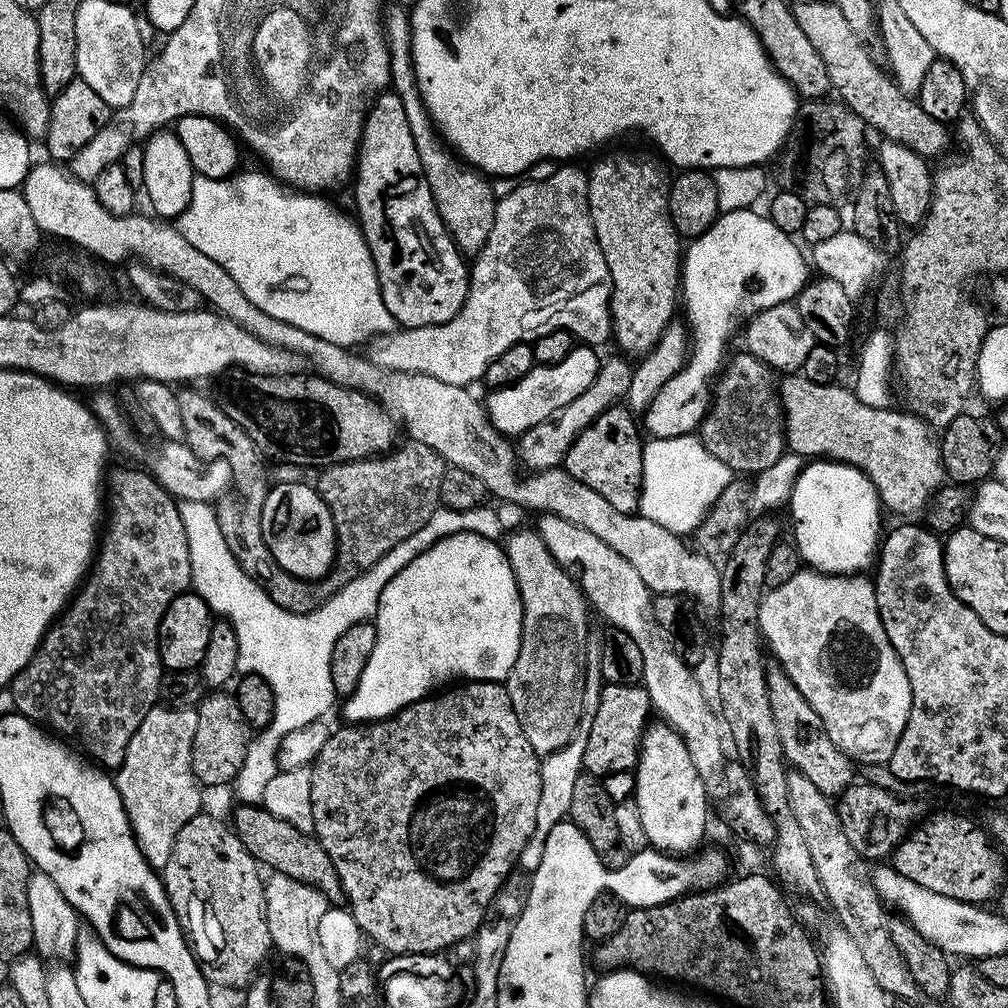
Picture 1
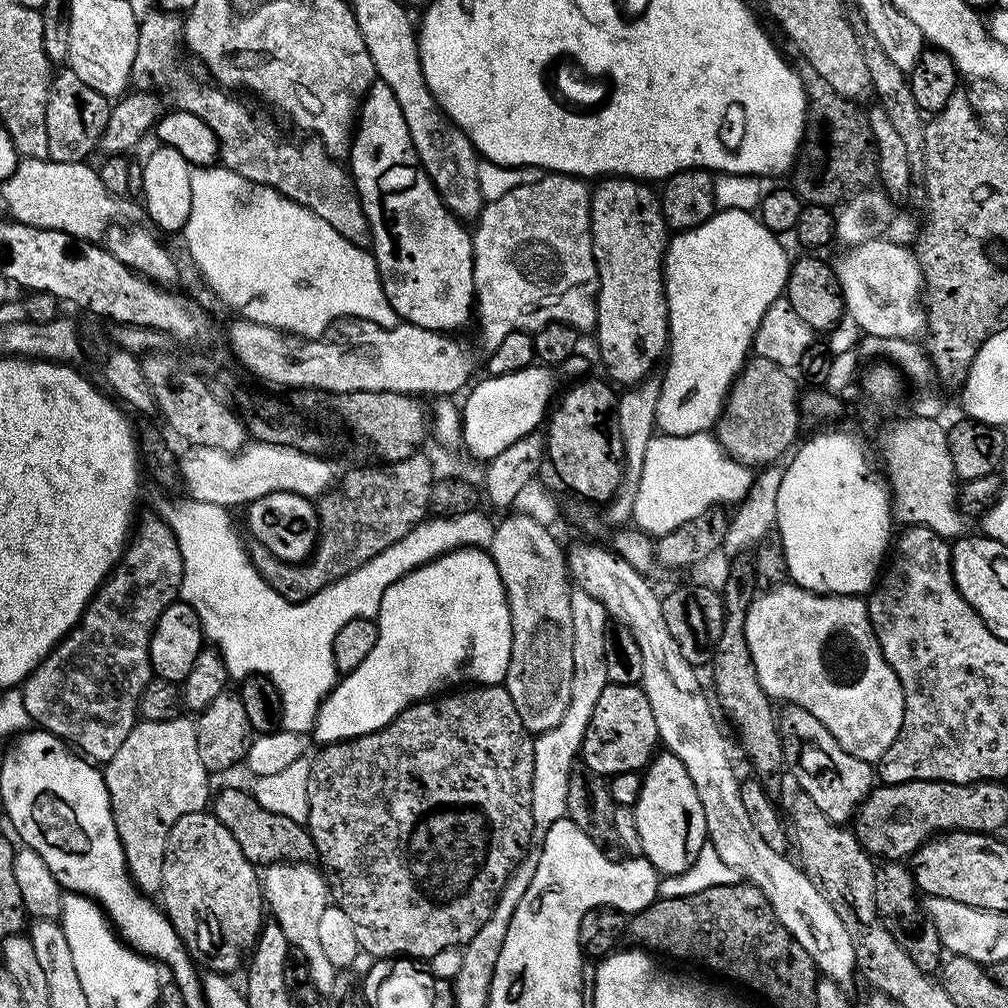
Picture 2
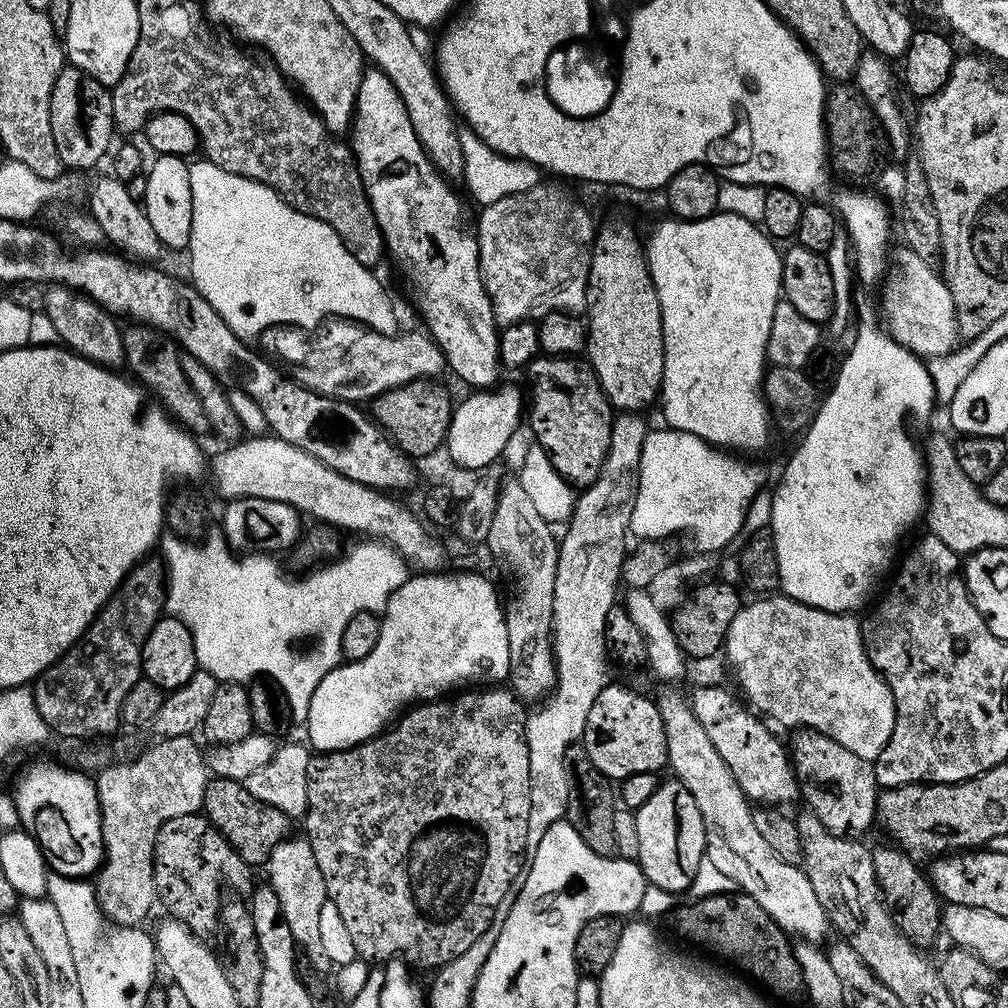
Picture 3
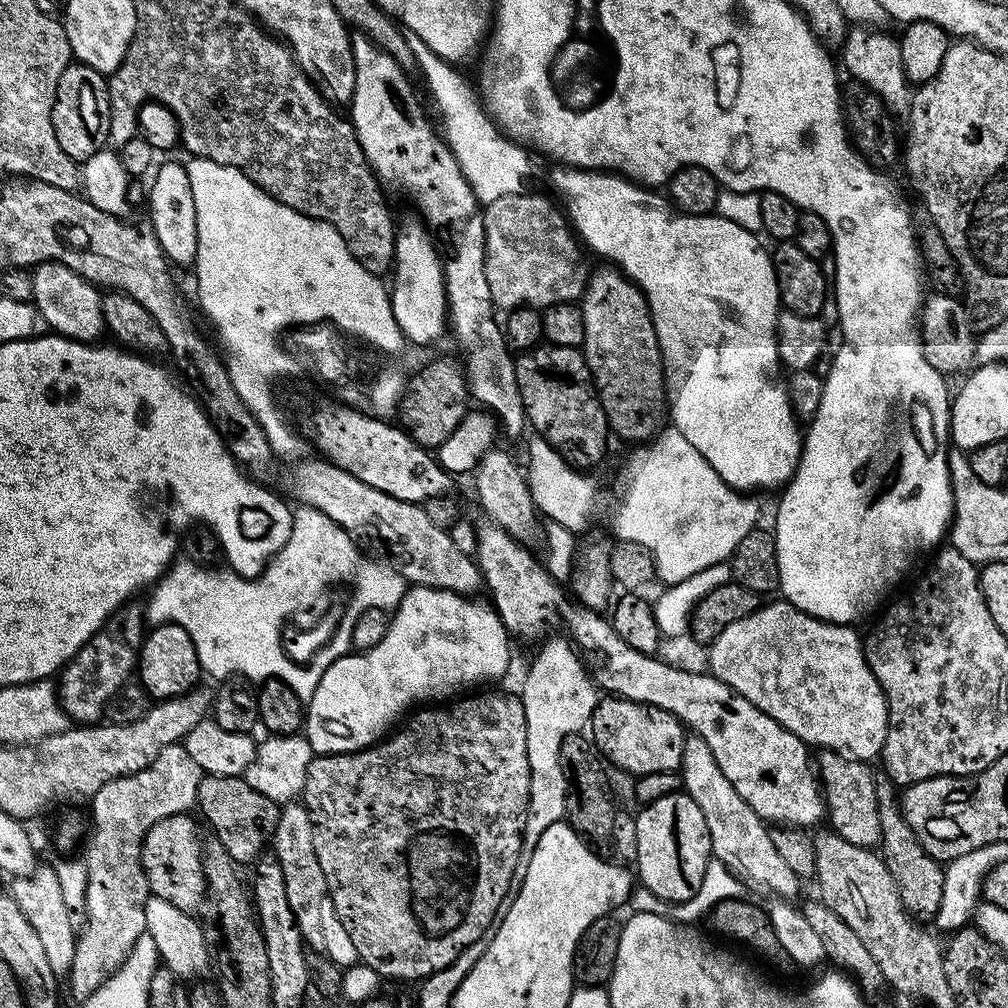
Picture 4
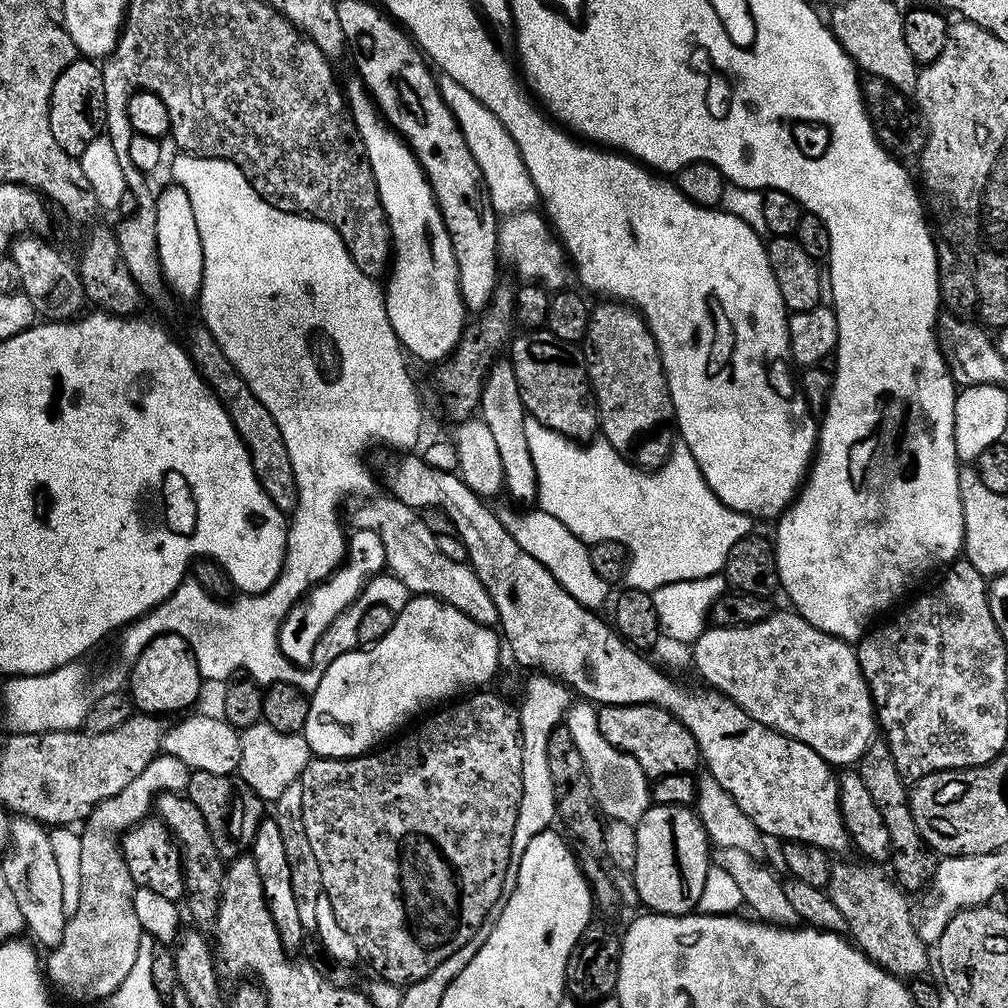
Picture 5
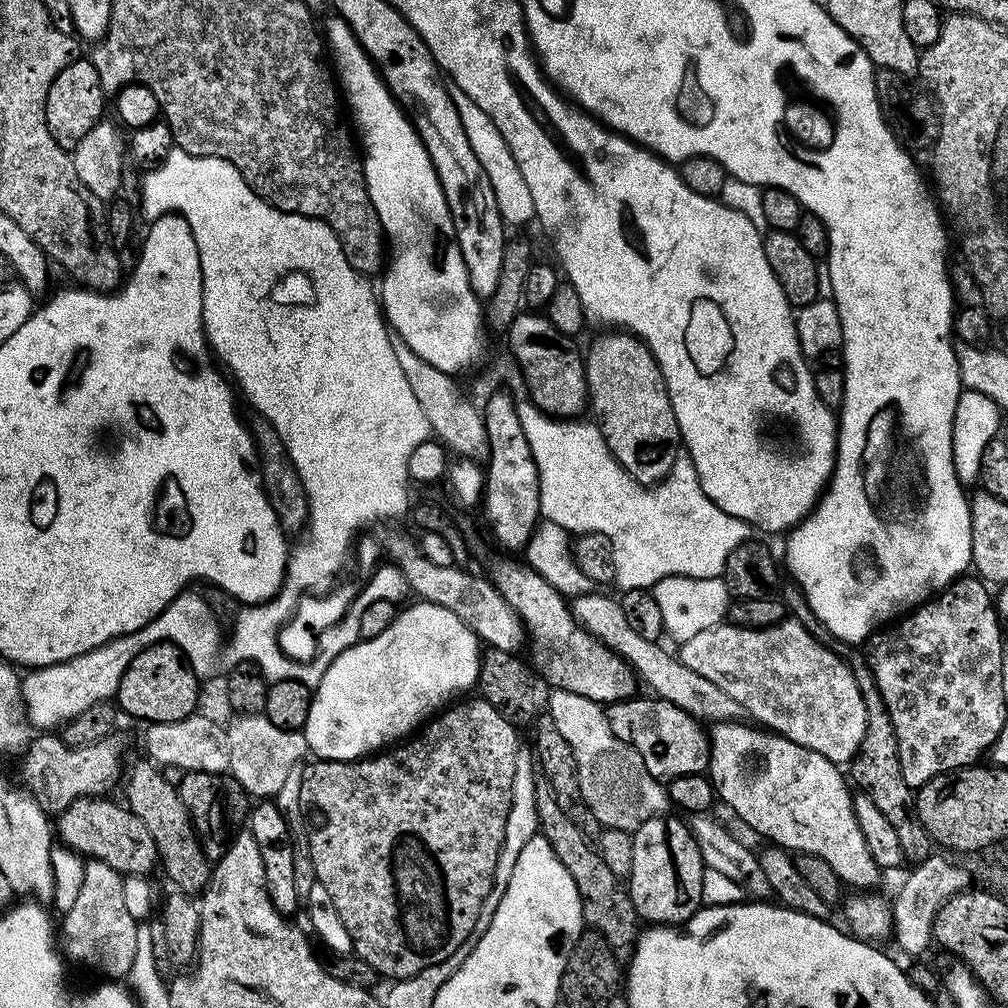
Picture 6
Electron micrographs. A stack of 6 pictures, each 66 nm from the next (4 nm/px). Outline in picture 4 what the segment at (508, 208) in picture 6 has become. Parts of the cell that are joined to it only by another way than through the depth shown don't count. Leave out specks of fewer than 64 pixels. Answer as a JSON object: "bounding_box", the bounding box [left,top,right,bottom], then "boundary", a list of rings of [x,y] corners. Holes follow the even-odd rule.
{"bounding_box":[414,43,532,206],"boundary":[[[417,43],[414,48],[417,57],[425,56],[424,76],[428,79],[428,92],[440,111],[440,120],[444,123],[442,135],[448,141],[448,147],[456,155],[463,174],[470,182],[474,194],[481,205],[487,206],[506,198],[509,194],[525,191],[524,183],[532,172],[528,161],[529,153],[515,140],[509,140],[492,117],[484,110],[484,105],[468,86],[467,82],[456,73],[457,69],[440,56],[429,54],[428,47]]]}

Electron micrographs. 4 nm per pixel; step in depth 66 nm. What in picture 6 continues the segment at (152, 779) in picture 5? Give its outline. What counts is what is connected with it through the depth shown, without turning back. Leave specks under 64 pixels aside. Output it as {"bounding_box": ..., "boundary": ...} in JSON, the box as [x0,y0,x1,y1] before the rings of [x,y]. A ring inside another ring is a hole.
{"bounding_box":[62,859,140,982],"boundary":[[[89,859],[84,866],[81,886],[70,901],[72,905],[64,916],[64,936],[62,932],[62,948],[67,959],[71,963],[73,960],[76,964],[85,964],[100,978],[112,982],[123,981],[134,966],[140,937],[138,922],[126,907],[124,876],[106,862]]]}

